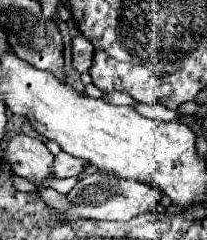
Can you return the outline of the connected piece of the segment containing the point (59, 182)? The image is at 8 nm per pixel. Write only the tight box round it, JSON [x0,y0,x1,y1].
[44,179,78,193]

